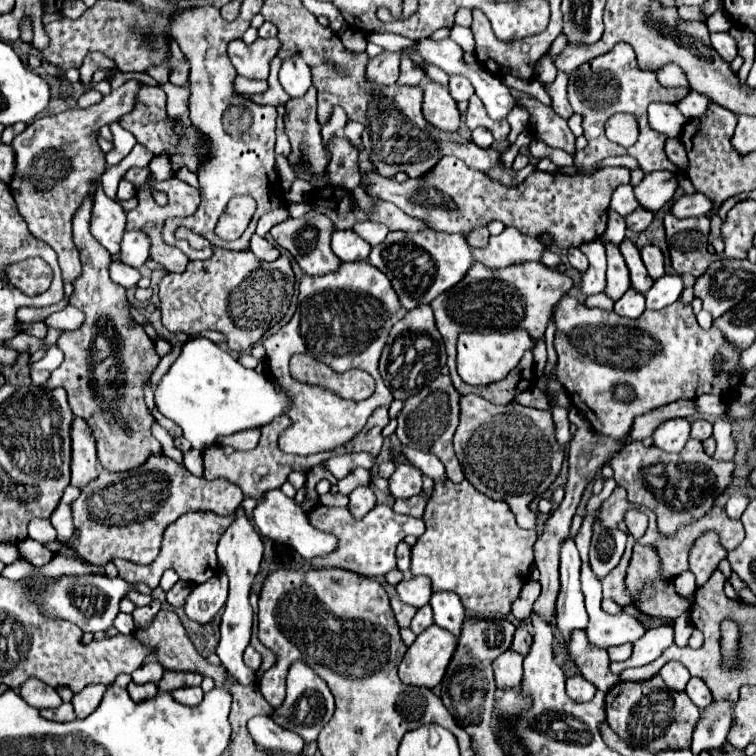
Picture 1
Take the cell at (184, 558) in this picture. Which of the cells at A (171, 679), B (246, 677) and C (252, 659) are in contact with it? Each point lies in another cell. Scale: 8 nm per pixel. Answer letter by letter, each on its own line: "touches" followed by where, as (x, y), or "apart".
A: apart
B: touches (218, 542)
C: apart

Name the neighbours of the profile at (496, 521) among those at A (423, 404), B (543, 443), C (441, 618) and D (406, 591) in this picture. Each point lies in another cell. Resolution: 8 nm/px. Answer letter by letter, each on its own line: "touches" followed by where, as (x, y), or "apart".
A: touches (453, 481)
B: touches (495, 500)
C: touches (456, 595)
D: touches (427, 578)

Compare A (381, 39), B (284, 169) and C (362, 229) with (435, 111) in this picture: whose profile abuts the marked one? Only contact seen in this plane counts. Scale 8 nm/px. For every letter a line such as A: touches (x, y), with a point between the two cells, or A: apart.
A: apart
B: apart
C: apart

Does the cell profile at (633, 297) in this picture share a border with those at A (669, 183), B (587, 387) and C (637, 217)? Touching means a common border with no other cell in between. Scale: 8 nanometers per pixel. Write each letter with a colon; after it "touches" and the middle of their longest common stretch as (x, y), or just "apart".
A: apart
B: touches (629, 317)
C: apart

